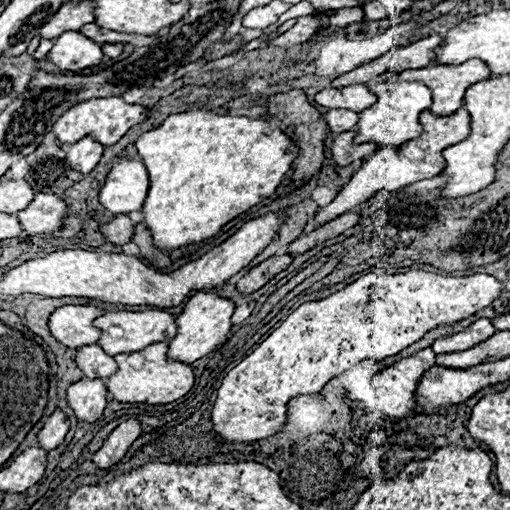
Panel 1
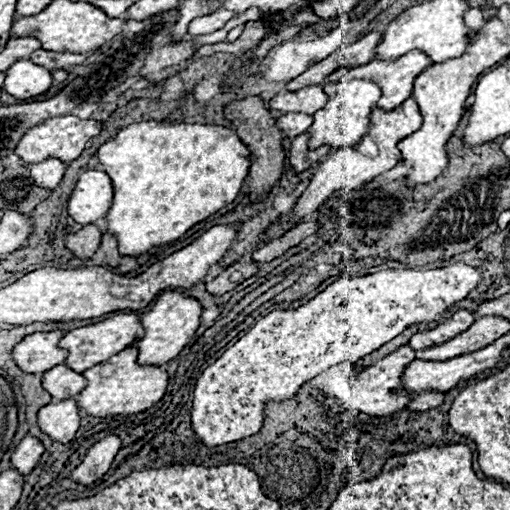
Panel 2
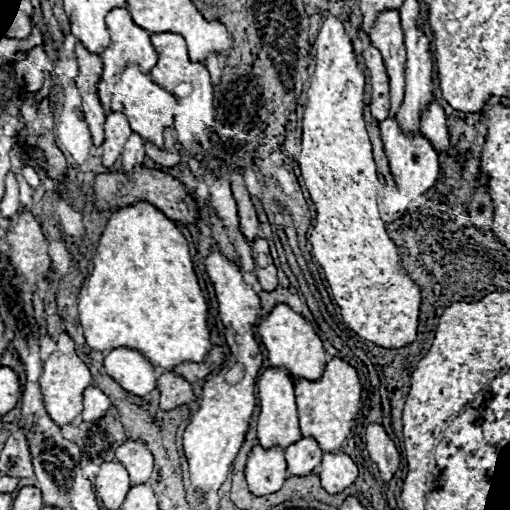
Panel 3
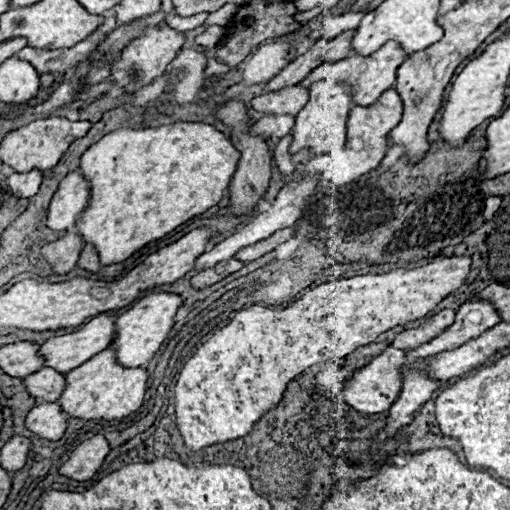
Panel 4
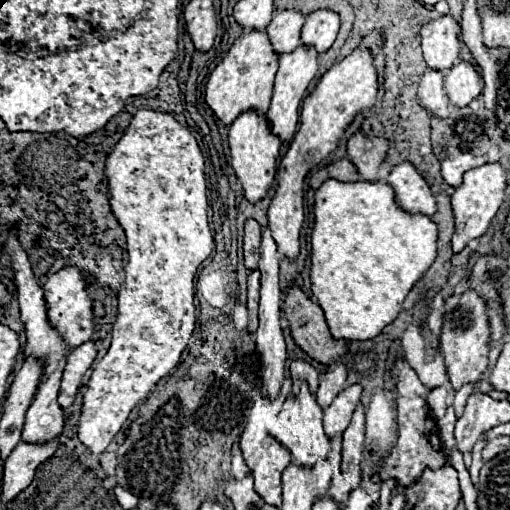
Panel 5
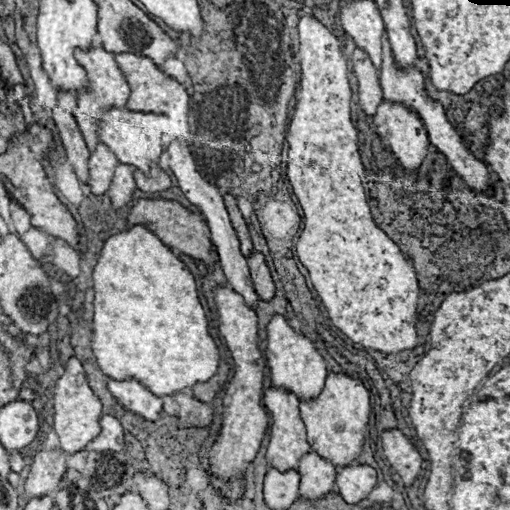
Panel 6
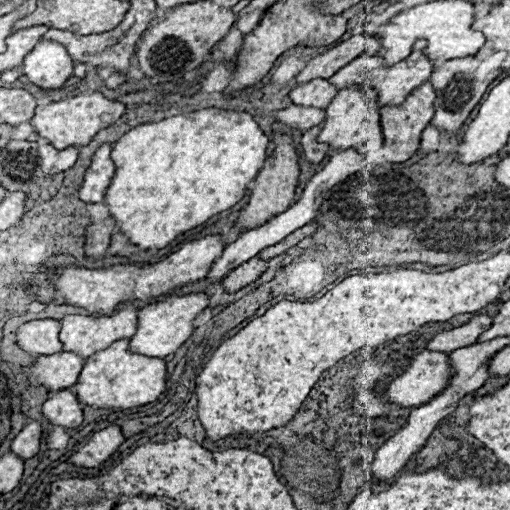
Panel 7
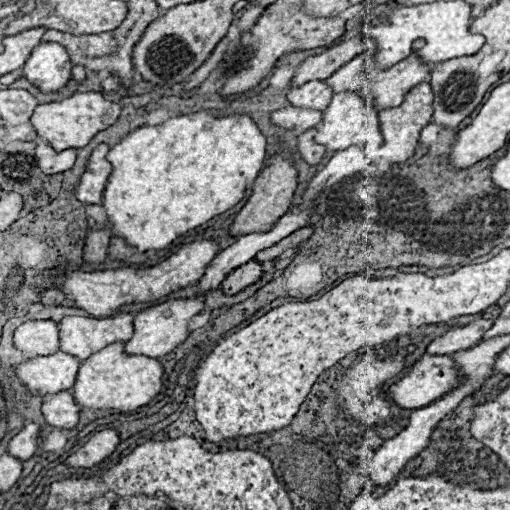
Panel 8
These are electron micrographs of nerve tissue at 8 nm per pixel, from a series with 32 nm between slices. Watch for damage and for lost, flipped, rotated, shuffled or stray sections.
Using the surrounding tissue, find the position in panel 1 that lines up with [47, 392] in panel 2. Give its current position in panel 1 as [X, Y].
[76, 370]

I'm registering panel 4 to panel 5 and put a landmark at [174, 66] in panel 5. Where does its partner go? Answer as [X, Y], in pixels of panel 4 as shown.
[135, 456]

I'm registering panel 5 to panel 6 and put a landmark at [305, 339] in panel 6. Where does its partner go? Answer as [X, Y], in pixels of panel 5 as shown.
[235, 161]

